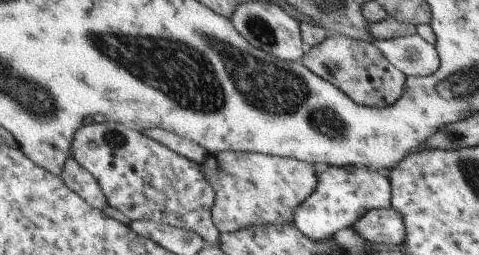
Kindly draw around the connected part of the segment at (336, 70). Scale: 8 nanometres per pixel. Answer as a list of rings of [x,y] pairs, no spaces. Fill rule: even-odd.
[[[339,34],[329,35],[317,47],[306,50],[301,62],[314,74],[332,82],[353,101],[370,108],[384,108],[395,103],[402,96],[406,82],[406,75],[391,65],[373,42]]]

